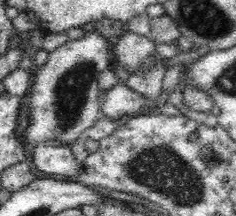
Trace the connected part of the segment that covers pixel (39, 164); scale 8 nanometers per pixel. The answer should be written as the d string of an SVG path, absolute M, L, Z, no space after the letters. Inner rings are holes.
M44 139L32 151L32 165L34 175L55 177L62 181L76 181L78 163L72 155L69 145L61 143L59 139Z

